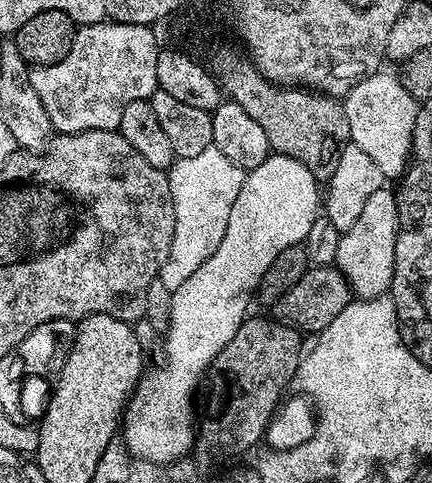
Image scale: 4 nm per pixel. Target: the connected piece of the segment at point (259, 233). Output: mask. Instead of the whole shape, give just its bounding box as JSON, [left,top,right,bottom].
[122,154,321,464]

